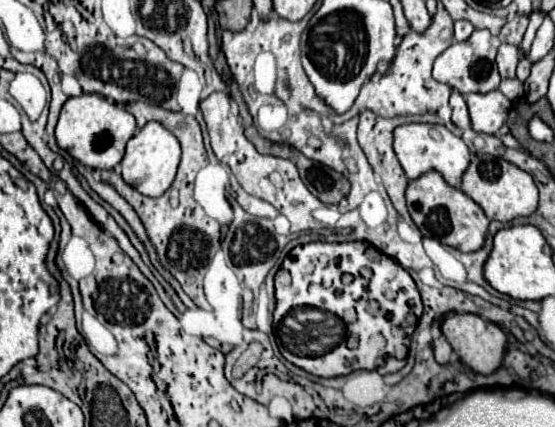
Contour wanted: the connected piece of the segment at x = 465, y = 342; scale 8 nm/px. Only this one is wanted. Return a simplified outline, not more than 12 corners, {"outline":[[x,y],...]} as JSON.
{"outline":[[448,313],[440,329],[458,359],[488,375],[506,335],[474,313]]}

